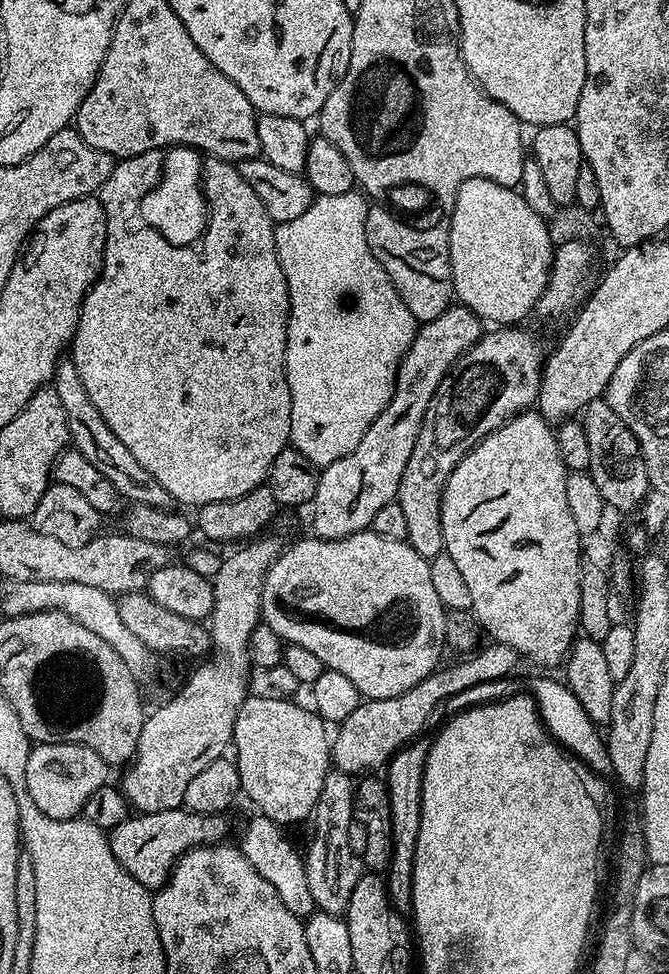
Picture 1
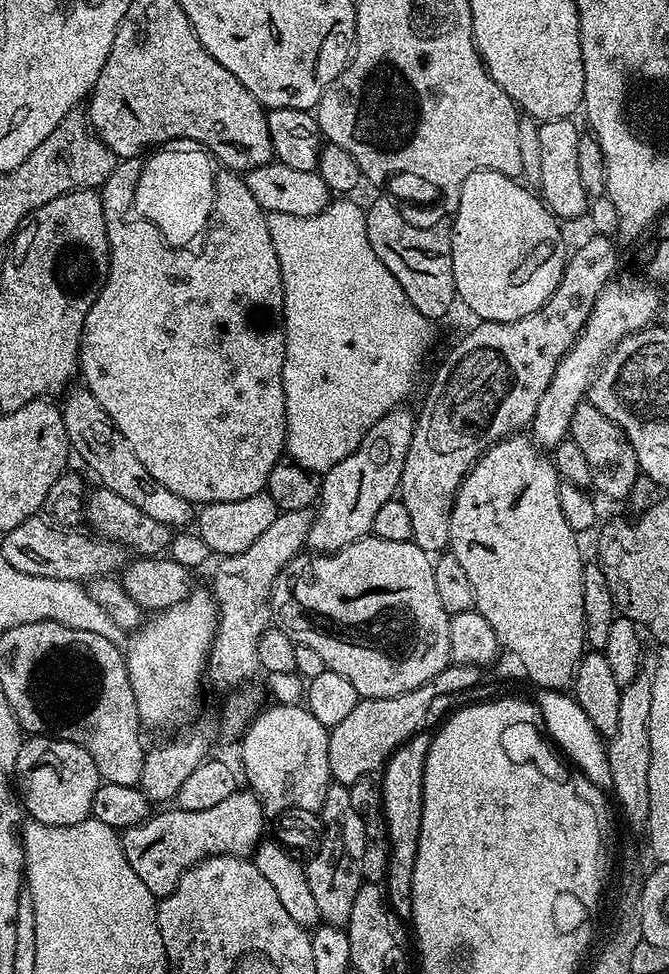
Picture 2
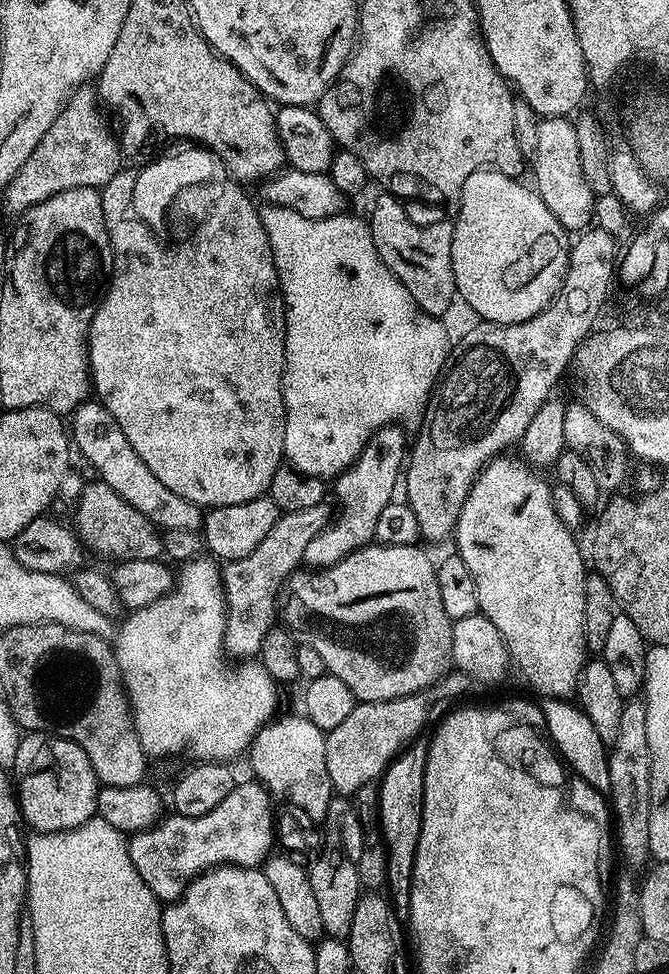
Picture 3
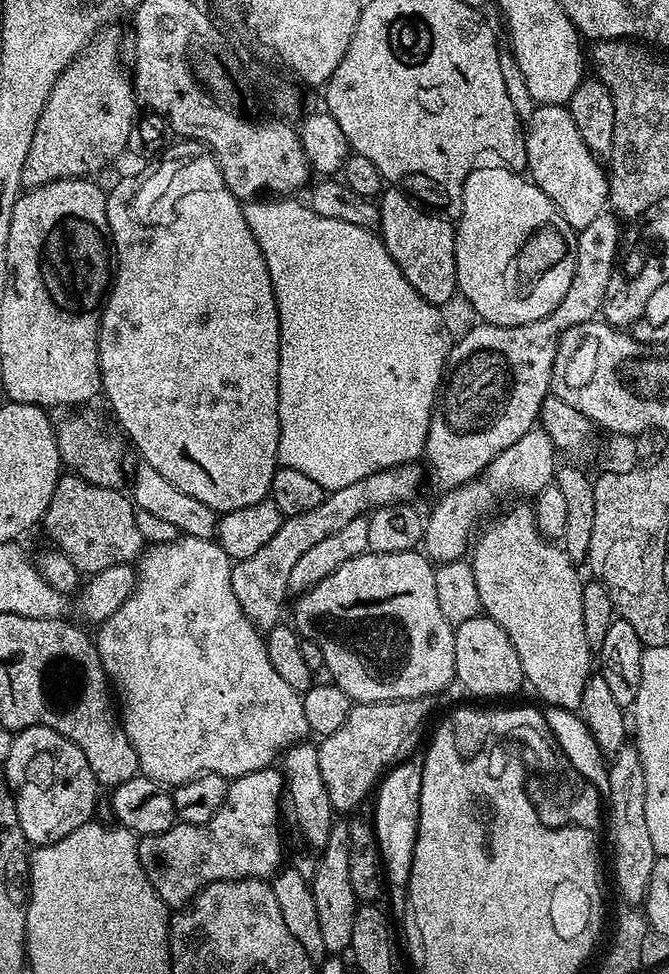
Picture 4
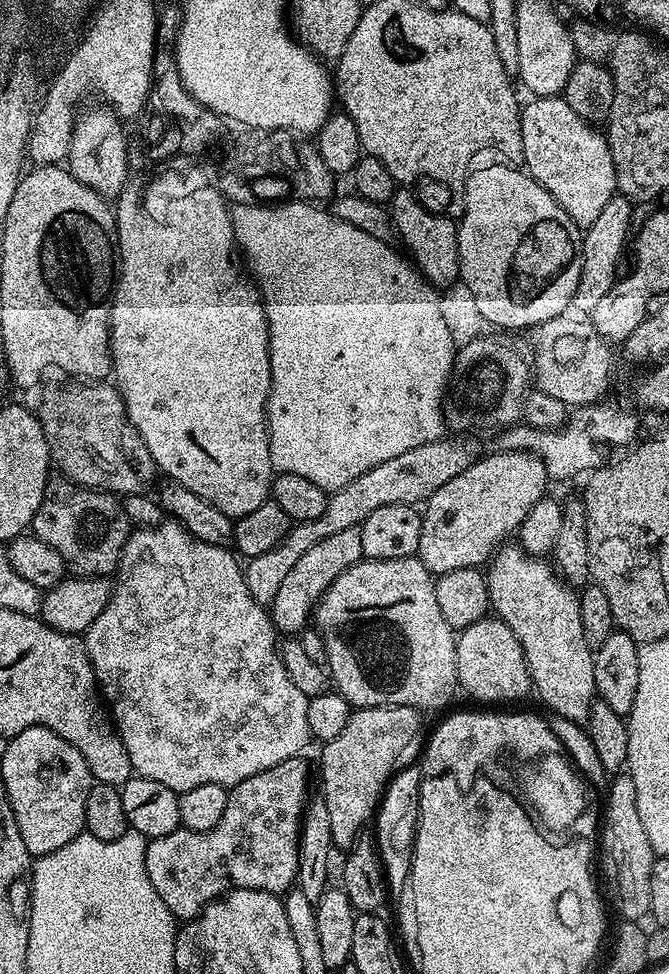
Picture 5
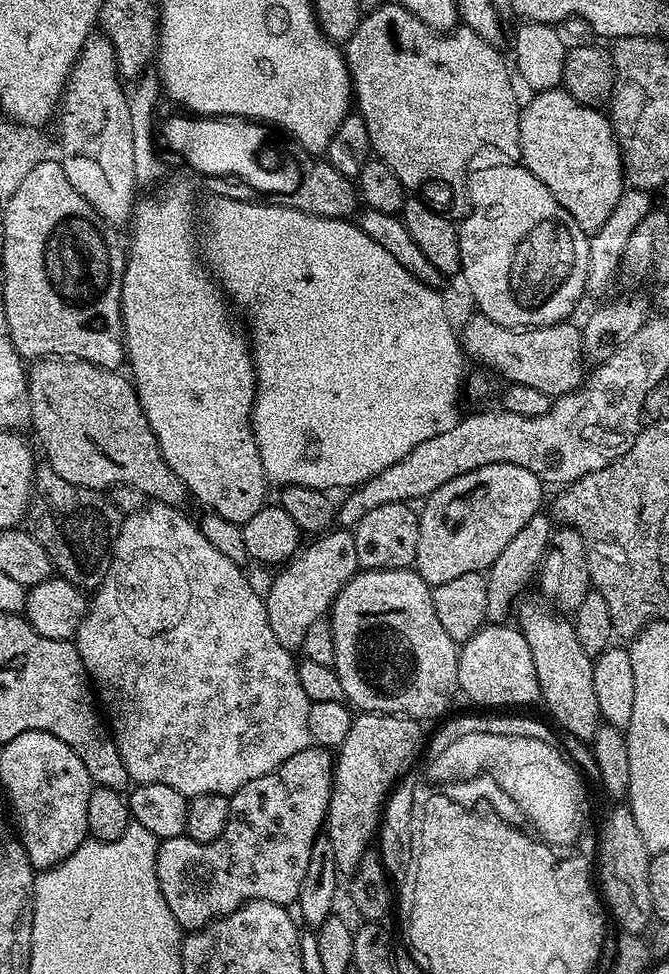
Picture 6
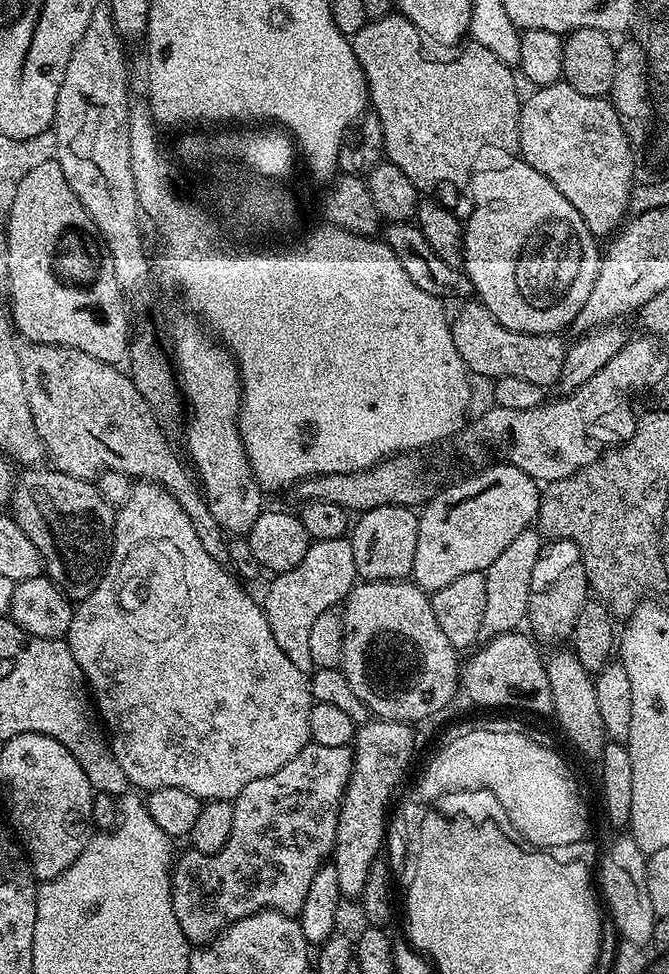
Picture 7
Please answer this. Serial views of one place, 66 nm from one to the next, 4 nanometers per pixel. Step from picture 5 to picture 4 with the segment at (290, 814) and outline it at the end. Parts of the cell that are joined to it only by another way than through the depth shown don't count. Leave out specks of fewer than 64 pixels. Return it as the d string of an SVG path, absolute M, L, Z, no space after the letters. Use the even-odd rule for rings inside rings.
M269 766L262 770L254 770L245 776L235 777L228 785L228 793L222 802L222 806L218 810L218 814L214 814L214 818L210 818L210 822L205 824L181 824L179 822L173 824L170 830L166 830L157 836L141 836L138 840L138 858L142 862L142 870L146 874L146 878L150 878L150 886L154 886L156 893L162 898L162 902L168 905L169 909L180 910L185 906L191 905L197 894L204 889L207 884L213 884L216 880L262 880L267 881L269 878L281 871L282 863L280 859L284 856L284 840L280 837L280 795L283 797L286 792L286 777L279 767Z

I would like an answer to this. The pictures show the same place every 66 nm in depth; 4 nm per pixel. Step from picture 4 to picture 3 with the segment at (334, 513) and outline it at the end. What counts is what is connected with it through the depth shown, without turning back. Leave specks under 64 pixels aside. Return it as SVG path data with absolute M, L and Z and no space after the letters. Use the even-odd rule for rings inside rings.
M322 503L306 510L281 514L270 529L270 534L262 538L261 544L252 553L246 554L246 558L227 561L222 572L224 600L228 603L224 647L233 657L250 658L259 653L262 638L266 638L266 634L277 623L278 597L287 585L288 577L301 567L307 544L318 538L318 534L322 534L322 530L330 523L328 507L327 503Z

